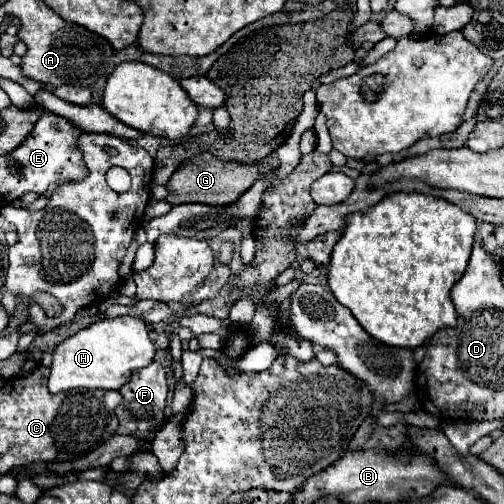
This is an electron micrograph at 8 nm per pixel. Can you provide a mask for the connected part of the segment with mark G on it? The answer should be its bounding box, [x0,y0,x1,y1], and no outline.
[166,152,278,204]

